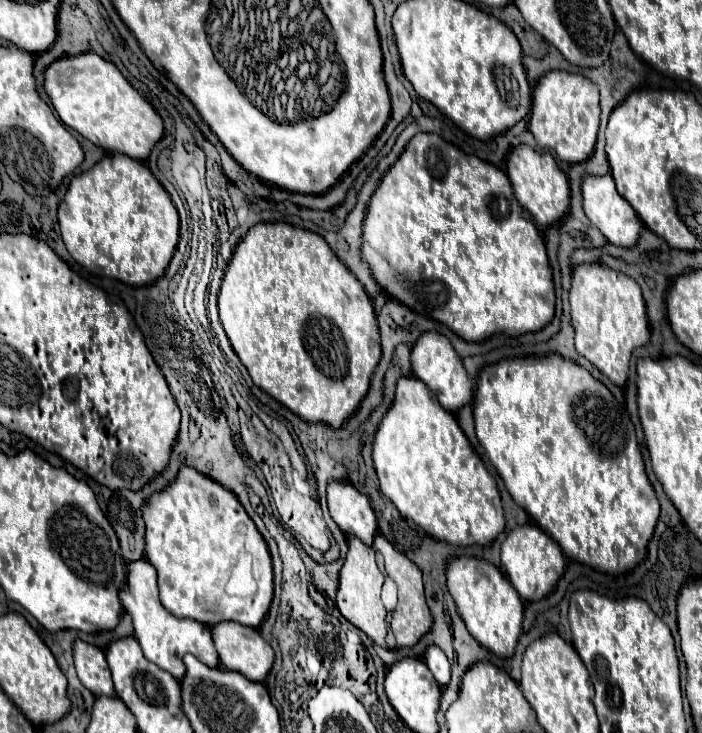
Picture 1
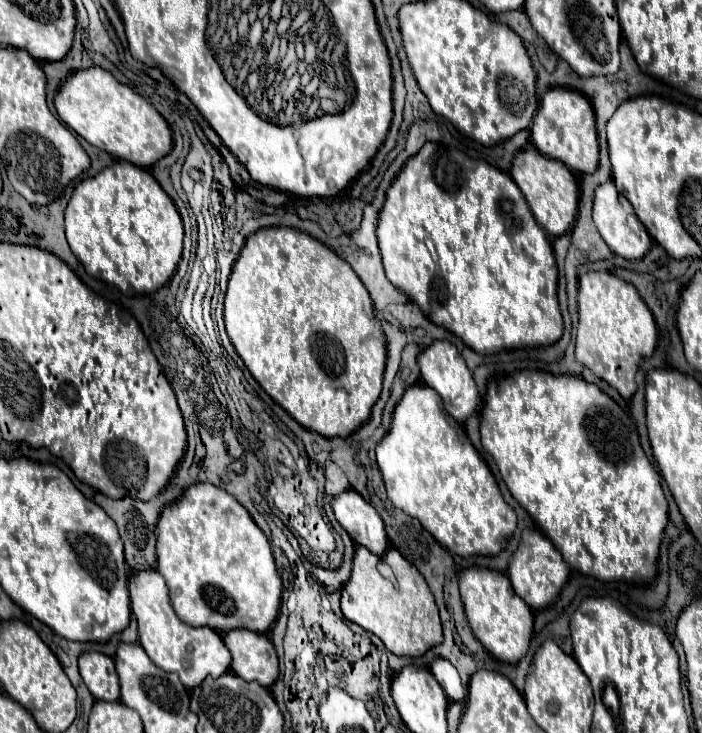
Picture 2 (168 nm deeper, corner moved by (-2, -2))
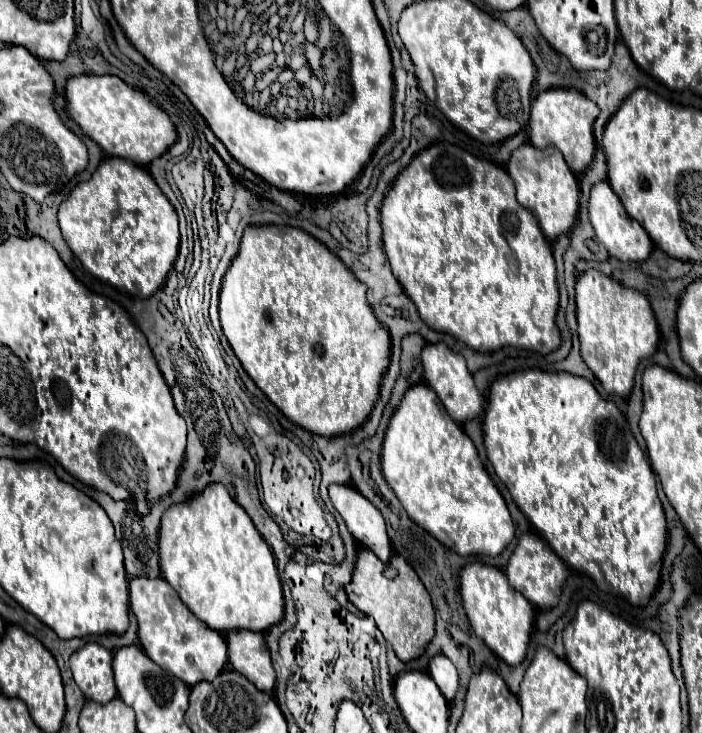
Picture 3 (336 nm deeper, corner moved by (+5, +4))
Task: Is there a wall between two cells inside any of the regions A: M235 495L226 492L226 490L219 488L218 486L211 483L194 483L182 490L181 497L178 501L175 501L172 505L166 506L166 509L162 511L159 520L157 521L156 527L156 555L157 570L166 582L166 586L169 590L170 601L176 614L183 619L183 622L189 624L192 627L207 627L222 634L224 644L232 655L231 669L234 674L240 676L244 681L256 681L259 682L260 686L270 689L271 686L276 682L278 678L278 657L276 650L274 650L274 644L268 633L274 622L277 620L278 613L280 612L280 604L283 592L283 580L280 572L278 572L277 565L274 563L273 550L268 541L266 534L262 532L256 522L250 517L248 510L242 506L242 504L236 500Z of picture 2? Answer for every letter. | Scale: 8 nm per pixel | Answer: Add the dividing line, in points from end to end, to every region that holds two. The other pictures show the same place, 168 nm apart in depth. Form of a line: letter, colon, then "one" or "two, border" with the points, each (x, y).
A: two, border (222, 634), (229, 629), (235, 628), (246, 628), (267, 634)

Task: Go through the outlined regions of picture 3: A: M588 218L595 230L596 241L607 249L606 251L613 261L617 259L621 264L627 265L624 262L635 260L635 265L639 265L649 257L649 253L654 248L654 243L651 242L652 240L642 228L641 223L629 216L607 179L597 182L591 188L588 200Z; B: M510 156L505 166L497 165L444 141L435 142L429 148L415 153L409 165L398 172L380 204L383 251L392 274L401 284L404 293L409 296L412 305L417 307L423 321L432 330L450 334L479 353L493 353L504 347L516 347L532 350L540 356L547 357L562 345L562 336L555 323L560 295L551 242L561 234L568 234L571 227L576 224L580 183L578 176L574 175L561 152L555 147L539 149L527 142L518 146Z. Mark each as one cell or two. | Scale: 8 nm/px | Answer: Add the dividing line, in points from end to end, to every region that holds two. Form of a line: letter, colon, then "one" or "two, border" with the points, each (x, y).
A: one
B: two, border (505, 166), (505, 171), (515, 186), (516, 199), (534, 216), (542, 233), (550, 242)

